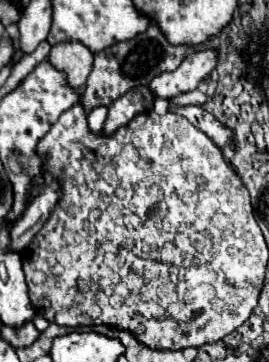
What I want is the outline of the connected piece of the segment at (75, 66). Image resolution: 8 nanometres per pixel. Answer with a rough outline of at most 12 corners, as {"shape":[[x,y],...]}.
{"shape":[[80,42],[52,46],[48,62],[82,90],[94,56]]}

